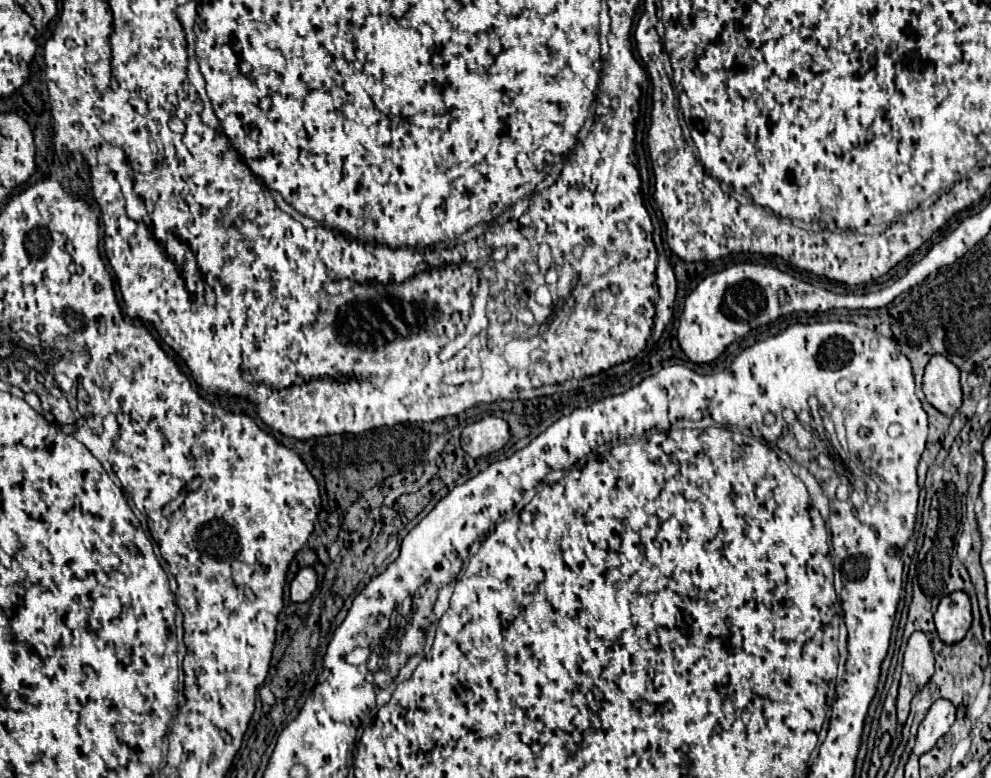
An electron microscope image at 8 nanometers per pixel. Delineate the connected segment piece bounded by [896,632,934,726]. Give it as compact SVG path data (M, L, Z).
M914 632L908 640L902 662L902 678L896 700L898 726L906 722L914 694L926 686L932 674L934 674L934 656L932 656L930 638L924 632Z

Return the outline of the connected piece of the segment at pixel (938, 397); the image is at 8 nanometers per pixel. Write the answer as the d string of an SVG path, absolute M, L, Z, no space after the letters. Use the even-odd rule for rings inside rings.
M932 356L926 364L922 390L926 400L946 416L954 416L962 404L960 372L944 356Z

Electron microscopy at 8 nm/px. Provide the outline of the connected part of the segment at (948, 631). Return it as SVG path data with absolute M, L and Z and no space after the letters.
M952 592L940 600L940 606L934 614L936 634L944 644L960 642L972 624L970 598L966 592Z

